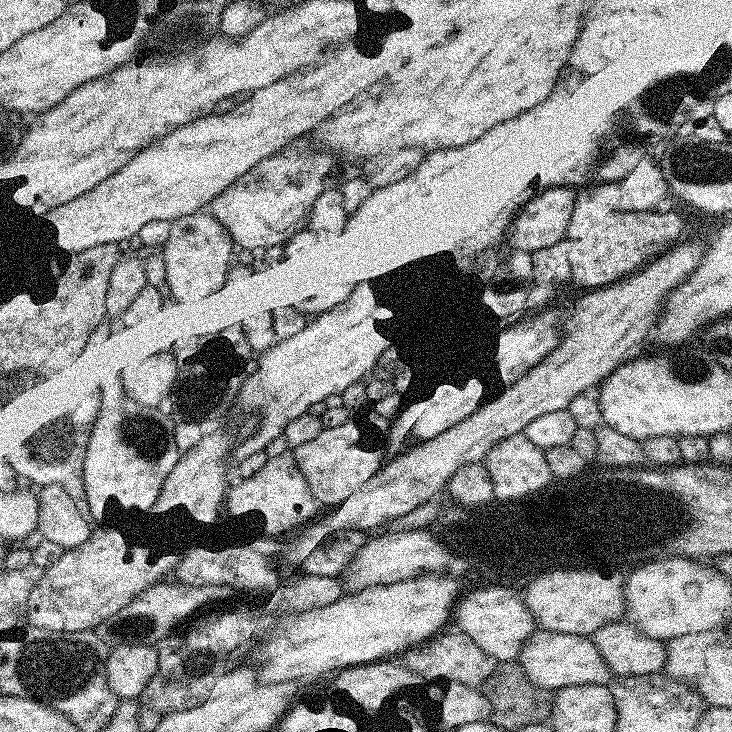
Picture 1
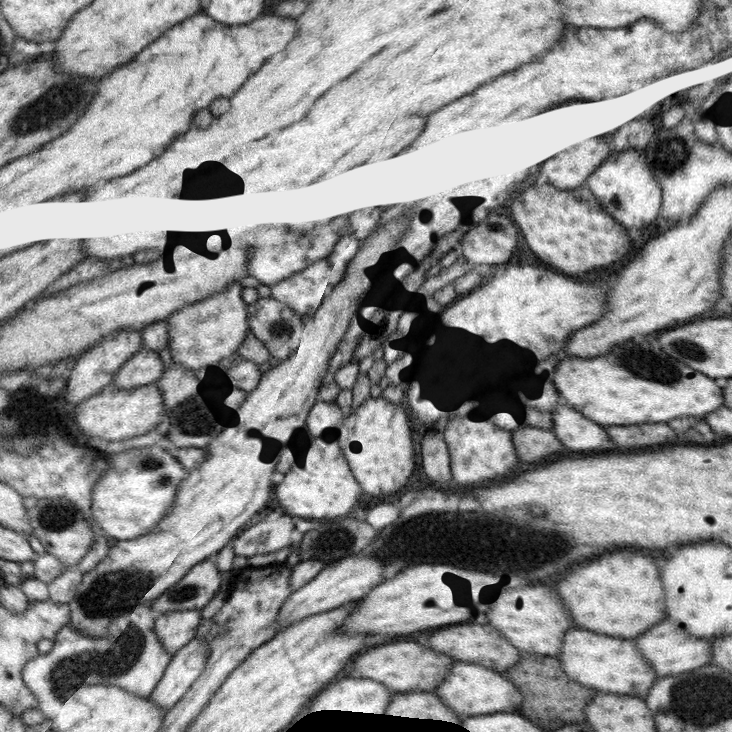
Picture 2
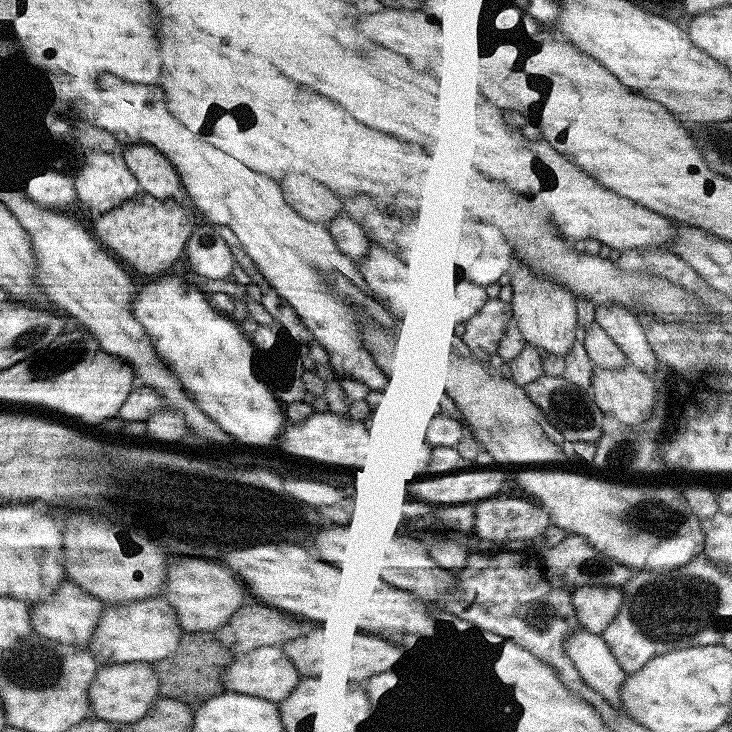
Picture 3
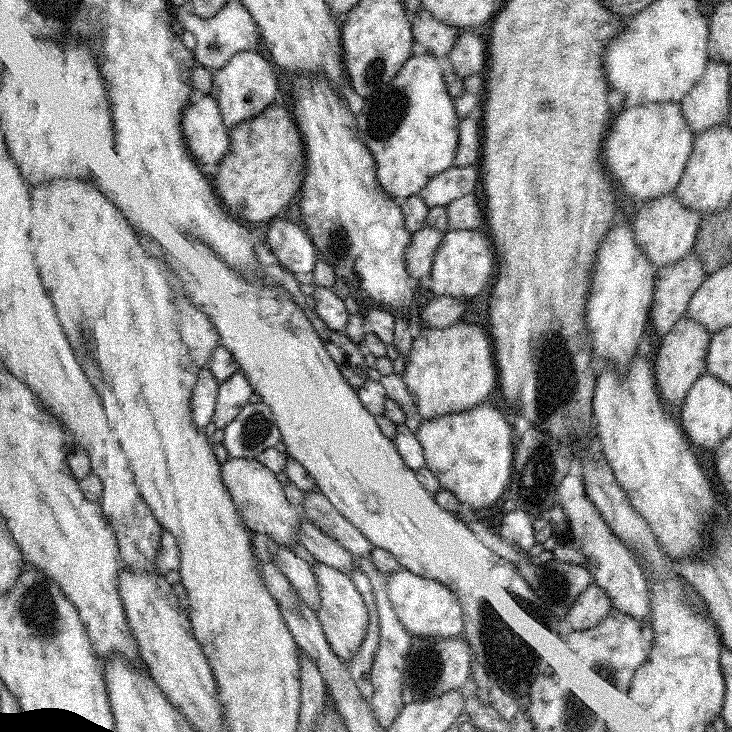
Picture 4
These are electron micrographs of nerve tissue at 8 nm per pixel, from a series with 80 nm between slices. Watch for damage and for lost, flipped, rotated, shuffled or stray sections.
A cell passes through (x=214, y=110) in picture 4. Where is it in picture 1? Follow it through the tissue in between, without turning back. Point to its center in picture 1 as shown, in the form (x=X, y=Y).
(x=543, y=221)

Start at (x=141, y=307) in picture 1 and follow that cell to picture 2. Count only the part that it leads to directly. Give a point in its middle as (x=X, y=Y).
(x=143, y=369)

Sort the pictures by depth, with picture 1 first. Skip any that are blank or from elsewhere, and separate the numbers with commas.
1, 3, 2, 4

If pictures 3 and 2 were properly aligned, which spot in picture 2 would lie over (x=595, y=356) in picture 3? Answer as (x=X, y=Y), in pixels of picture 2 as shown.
(x=152, y=370)

